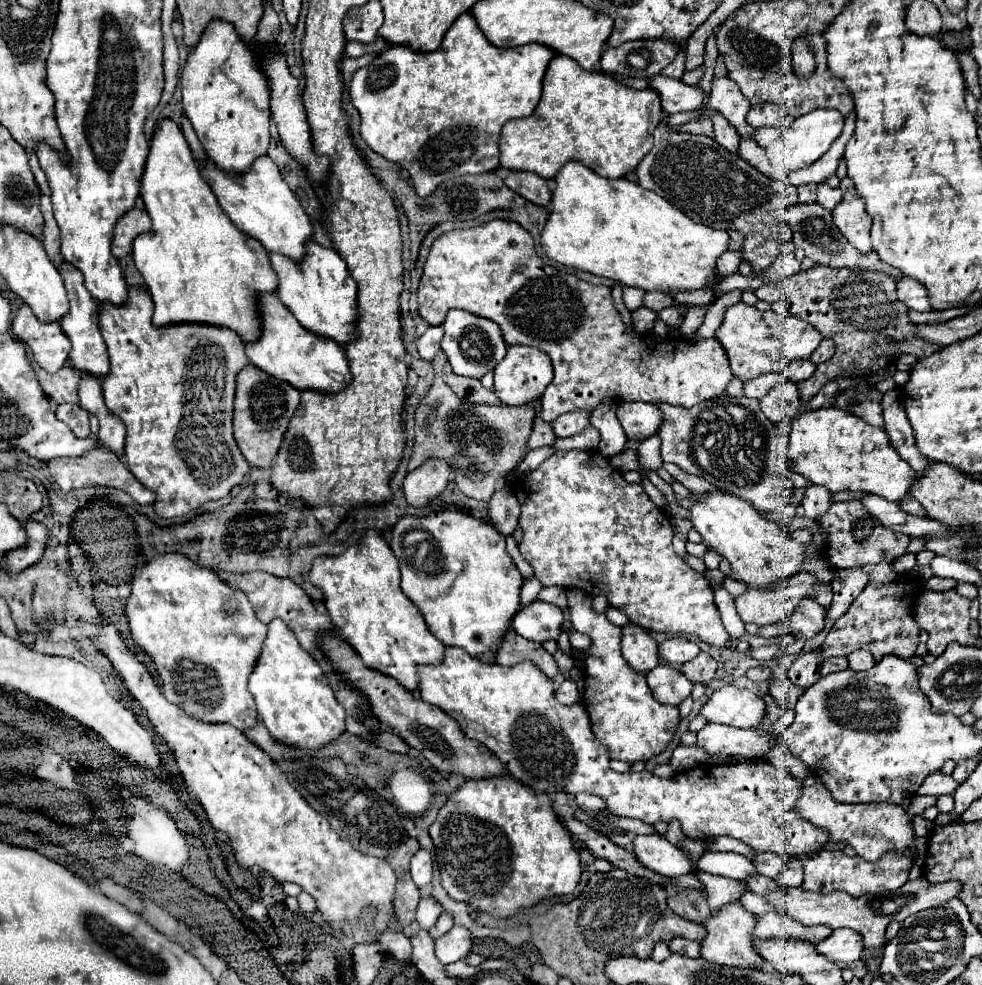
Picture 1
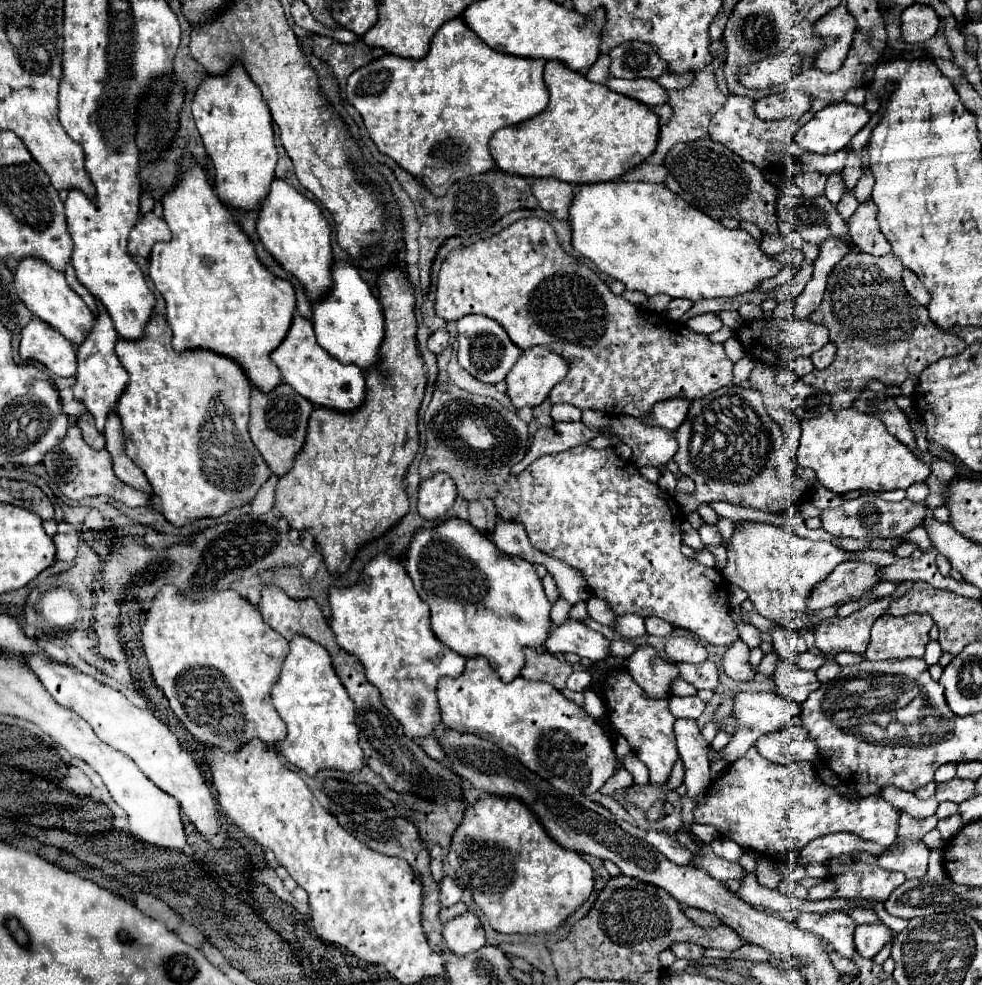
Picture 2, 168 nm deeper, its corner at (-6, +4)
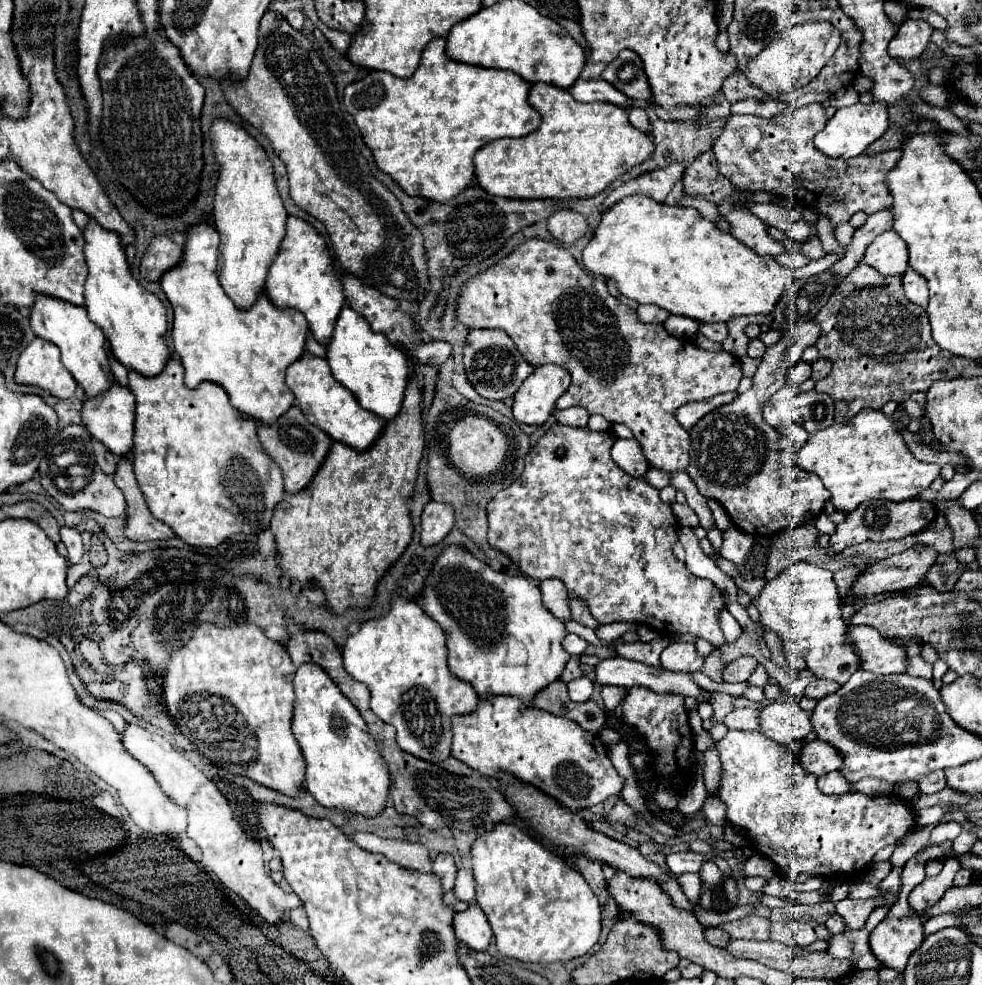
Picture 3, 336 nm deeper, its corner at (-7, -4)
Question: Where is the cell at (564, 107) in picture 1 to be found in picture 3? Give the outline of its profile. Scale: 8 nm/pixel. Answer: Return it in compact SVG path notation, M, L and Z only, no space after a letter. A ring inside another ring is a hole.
M546 83L530 87L528 103L540 113L540 127L526 137L486 143L474 157L474 177L488 195L510 199L590 199L654 153L650 135L630 125L624 107L580 103L566 89Z

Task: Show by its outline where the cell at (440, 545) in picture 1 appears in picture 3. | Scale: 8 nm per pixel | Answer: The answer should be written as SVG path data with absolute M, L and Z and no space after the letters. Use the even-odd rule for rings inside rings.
M446 547L432 567L426 579L426 589L420 597L422 609L442 627L448 637L448 667L450 673L462 681L468 681L480 699L492 695L512 695L530 707L538 691L560 679L570 655L562 647L562 639L568 635L562 621L558 621L544 605L536 585L526 575L498 573L480 559L472 557L460 547Z

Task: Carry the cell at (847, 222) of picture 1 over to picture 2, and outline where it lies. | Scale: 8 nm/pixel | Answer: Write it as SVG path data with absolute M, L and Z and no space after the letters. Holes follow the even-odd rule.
M873 201L859 203L857 211L847 219L851 241L863 251L871 255L887 255L891 253L891 245L877 225L877 205Z

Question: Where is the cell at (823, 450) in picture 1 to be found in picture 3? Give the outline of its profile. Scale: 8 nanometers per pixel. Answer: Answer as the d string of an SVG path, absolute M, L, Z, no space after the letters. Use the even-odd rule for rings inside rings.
M862 409L846 423L834 423L810 435L800 449L798 465L822 479L832 493L832 505L842 513L854 511L866 499L906 501L918 497L940 475L940 465L918 461L908 451L898 425L876 409Z

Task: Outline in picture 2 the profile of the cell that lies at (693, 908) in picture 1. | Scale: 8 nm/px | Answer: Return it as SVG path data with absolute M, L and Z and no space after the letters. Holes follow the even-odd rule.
M687 907L687 909L685 909L685 915L687 915L693 923L697 923L697 925L701 925L701 927L719 927L719 925L721 925L721 921L719 921L713 913L707 913L707 911L701 911L701 909Z

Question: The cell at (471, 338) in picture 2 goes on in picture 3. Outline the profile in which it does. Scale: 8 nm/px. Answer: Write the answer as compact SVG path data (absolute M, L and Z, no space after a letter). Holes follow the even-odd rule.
M470 329L466 347L464 347L464 367L470 385L478 391L478 395L494 401L504 401L514 397L522 381L534 371L530 363L516 351L514 341L502 329Z

